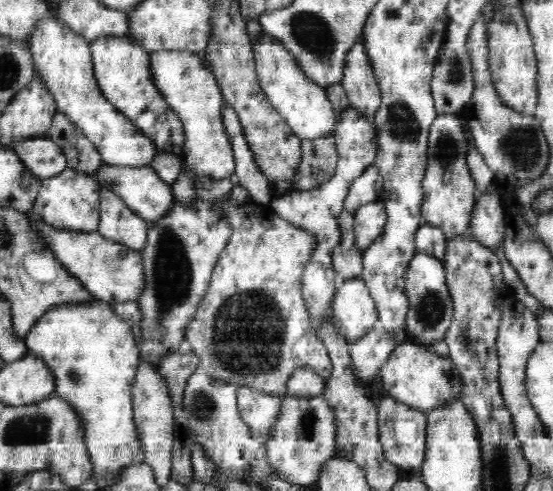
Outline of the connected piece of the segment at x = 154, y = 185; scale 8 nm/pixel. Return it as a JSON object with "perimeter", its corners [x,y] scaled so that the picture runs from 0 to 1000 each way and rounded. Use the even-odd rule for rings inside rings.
{"perimeter":[[[190,334],[166,356],[177,369],[193,369],[193,373],[201,375],[210,395],[230,415],[230,422],[269,454],[288,452],[289,446],[302,442],[320,411],[311,387],[311,375],[295,369],[273,338],[215,340]]]}

